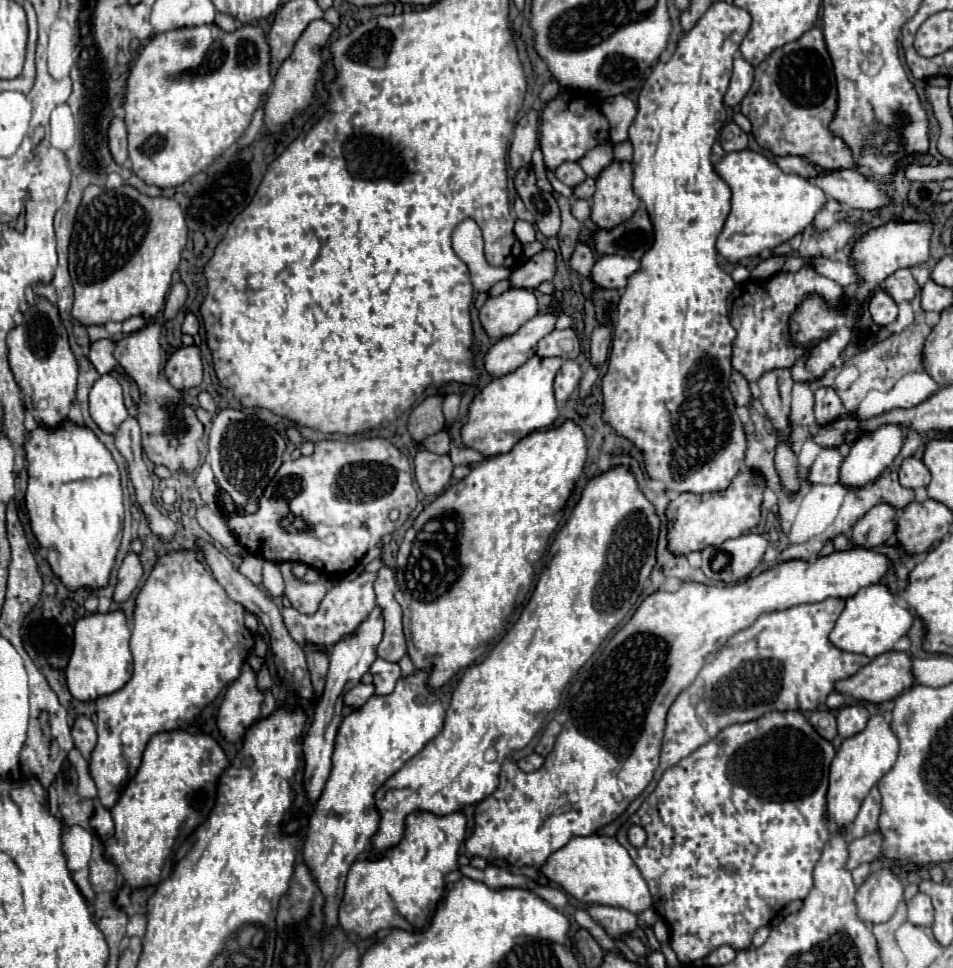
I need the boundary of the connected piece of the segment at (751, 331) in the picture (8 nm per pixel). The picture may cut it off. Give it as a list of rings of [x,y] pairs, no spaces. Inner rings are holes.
[[[803,266],[795,274],[781,272],[769,280],[747,280],[735,286],[729,296],[729,320],[737,330],[737,338],[733,342],[733,368],[749,382],[757,382],[765,372],[775,368],[791,368],[795,360],[803,356],[805,350],[799,344],[789,342],[787,318],[811,292],[821,294],[829,304],[837,304],[845,298],[845,288],[823,278],[811,266]]]

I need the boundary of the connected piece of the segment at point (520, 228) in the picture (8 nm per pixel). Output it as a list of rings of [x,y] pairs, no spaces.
[[[517,220],[517,222],[515,222],[515,234],[517,234],[517,238],[519,238],[523,244],[533,242],[533,238],[536,238],[536,230],[533,229],[533,224],[523,222],[523,220]]]

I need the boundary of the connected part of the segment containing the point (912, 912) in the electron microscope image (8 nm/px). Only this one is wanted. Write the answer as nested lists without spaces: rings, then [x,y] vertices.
[[[917,894],[907,902],[909,922],[915,926],[931,926],[933,924],[933,904],[927,894]]]

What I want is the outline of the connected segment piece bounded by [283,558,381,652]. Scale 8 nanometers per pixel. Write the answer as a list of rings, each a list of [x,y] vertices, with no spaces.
[[[375,558],[371,564],[365,566],[365,572],[361,576],[357,576],[353,581],[341,580],[339,584],[335,584],[323,598],[319,610],[313,616],[305,616],[299,614],[295,608],[285,608],[283,610],[283,620],[285,626],[291,634],[291,638],[299,644],[299,646],[319,646],[323,652],[329,652],[331,646],[335,646],[341,638],[353,634],[361,622],[369,616],[369,612],[375,608],[375,592],[373,592],[373,578],[375,572],[381,568],[381,560]]]

